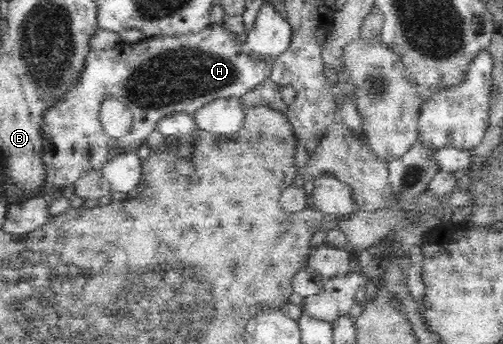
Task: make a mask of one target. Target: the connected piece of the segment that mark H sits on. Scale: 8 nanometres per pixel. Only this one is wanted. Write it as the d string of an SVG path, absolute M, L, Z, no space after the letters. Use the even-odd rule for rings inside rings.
M209 16L206 26L184 34L158 34L146 36L134 43L118 41L111 47L92 49L86 59L86 68L77 89L71 90L63 101L46 113L44 133L44 159L48 167L48 185L67 187L80 180L86 172L101 170L110 158L120 153L137 151L146 144L146 138L155 131L157 122L174 113L190 116L198 108L219 98L240 98L257 86L271 79L273 64L263 57L256 57L245 51L244 36L226 30L226 18L215 20ZM108 98L117 98L126 103L132 113L133 124L130 132L120 138L106 135L100 123L100 106Z

